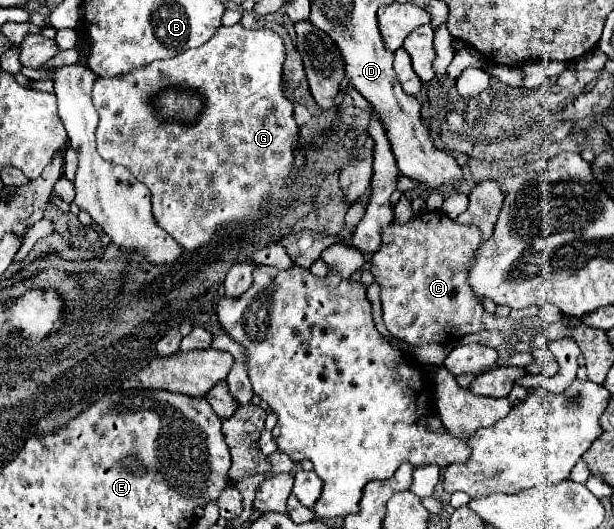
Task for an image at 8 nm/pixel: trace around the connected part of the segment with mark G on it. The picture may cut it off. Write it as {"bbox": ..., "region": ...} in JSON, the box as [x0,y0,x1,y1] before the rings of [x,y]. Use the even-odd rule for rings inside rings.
{"bbox":[92,23,298,249],"region":[[[240,23],[232,25],[232,27],[220,27],[202,47],[198,49],[188,49],[172,59],[166,61],[154,61],[148,67],[136,69],[130,75],[120,75],[120,77],[112,77],[112,79],[102,79],[98,77],[94,81],[94,89],[92,89],[92,103],[100,115],[100,123],[96,129],[96,149],[98,153],[102,153],[102,157],[106,161],[124,165],[126,169],[130,169],[134,173],[136,179],[140,179],[150,191],[152,191],[152,213],[156,223],[170,233],[184,249],[196,249],[204,243],[210,243],[218,231],[220,225],[226,225],[230,221],[238,221],[238,223],[246,223],[252,217],[258,217],[260,213],[264,213],[270,205],[280,207],[280,201],[294,201],[296,193],[294,189],[286,187],[286,181],[292,177],[292,161],[294,161],[294,139],[298,139],[298,125],[294,121],[294,105],[290,99],[284,97],[284,85],[282,85],[282,63],[284,63],[284,43],[280,39],[278,33],[274,33],[272,29],[244,29]],[[172,85],[182,85],[186,89],[192,91],[200,91],[202,99],[204,99],[204,109],[198,115],[196,123],[192,125],[184,125],[178,121],[162,121],[154,109],[154,97]]]}

